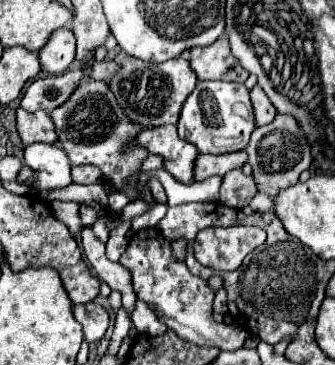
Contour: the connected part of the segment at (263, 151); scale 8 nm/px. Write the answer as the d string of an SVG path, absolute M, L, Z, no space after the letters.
M277 115L273 123L255 127L251 133L251 141L245 149L249 153L249 163L253 167L253 179L257 185L257 193L265 193L273 199L281 189L287 189L299 181L301 171L311 167L311 151L303 131L299 129L297 121L289 115Z

